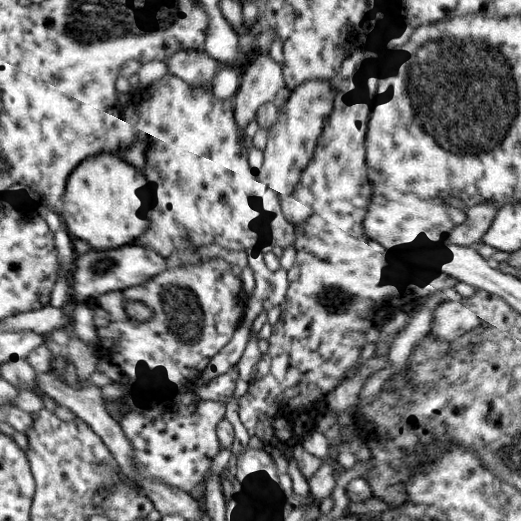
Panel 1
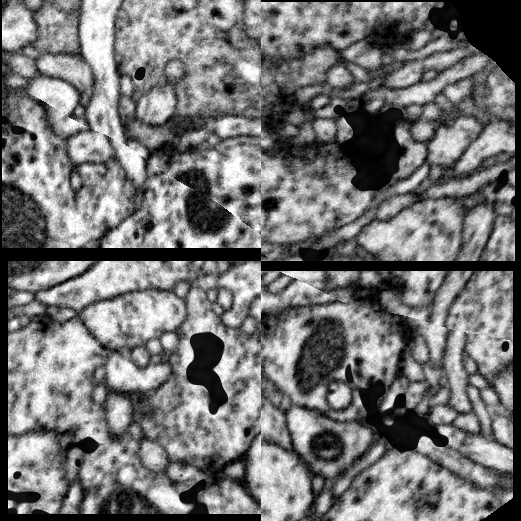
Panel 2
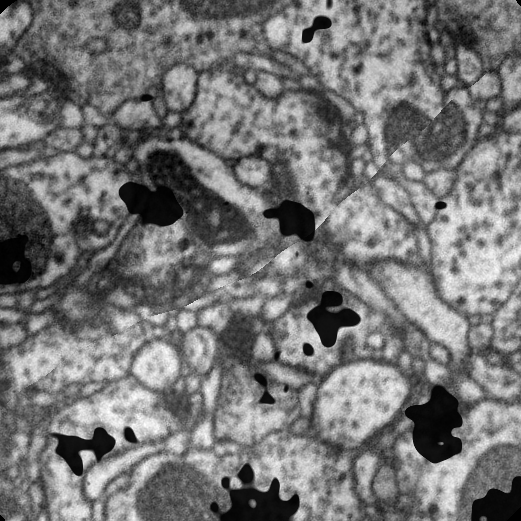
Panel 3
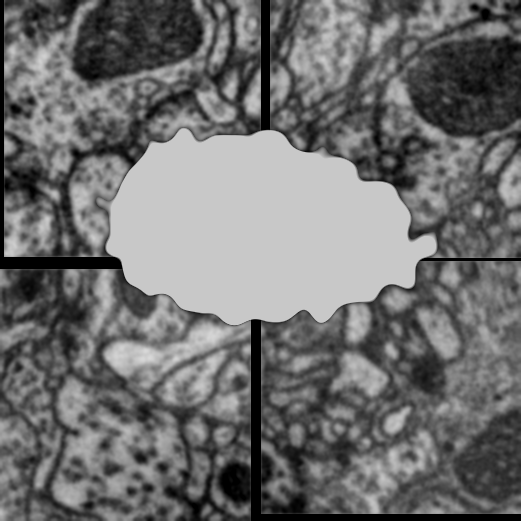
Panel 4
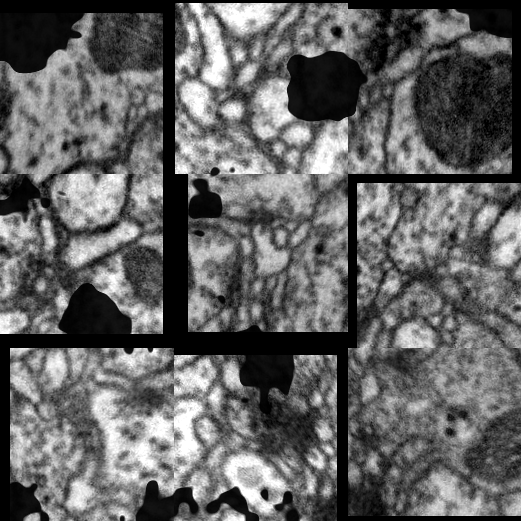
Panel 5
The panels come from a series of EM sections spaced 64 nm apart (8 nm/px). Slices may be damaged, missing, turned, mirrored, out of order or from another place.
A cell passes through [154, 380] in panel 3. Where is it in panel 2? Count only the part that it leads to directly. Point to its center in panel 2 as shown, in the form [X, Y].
[125, 374]

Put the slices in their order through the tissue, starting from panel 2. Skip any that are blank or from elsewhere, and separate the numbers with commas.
2, 1, 5, 4, 3

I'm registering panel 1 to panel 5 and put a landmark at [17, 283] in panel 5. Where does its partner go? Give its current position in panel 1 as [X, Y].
[30, 299]

